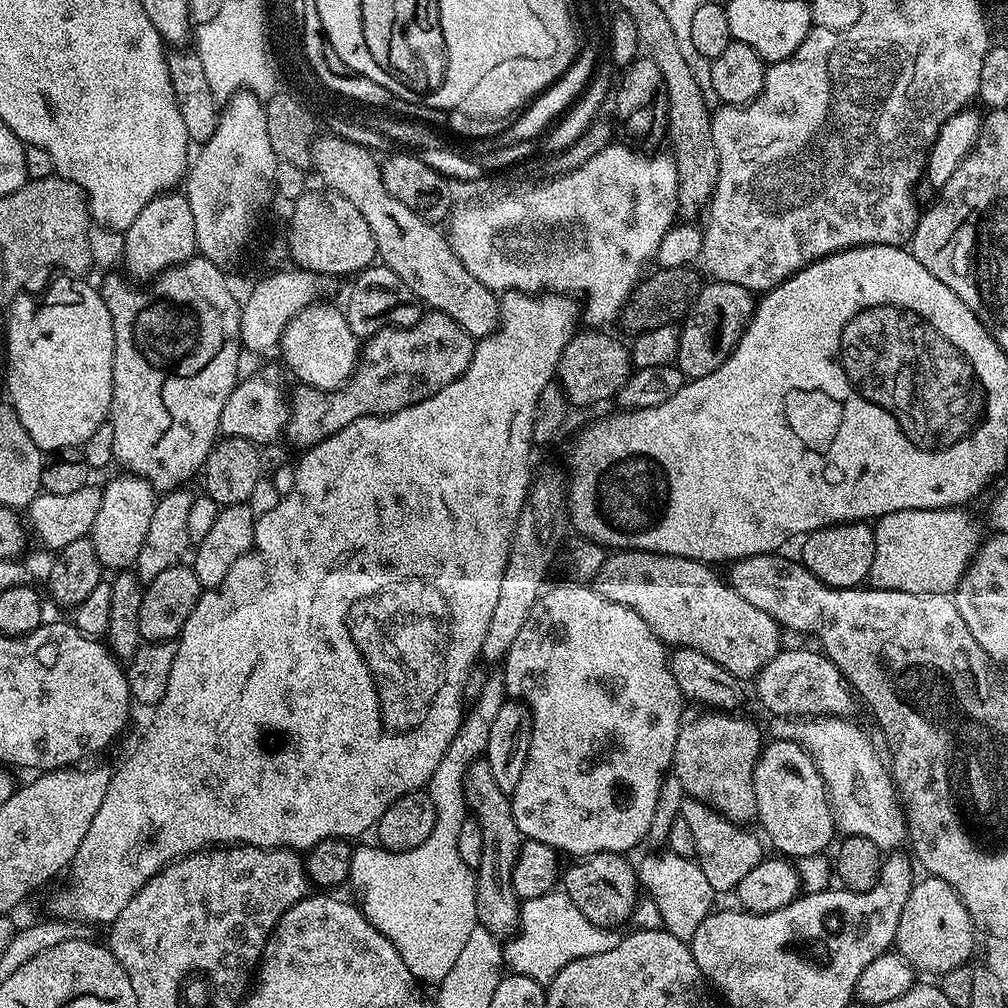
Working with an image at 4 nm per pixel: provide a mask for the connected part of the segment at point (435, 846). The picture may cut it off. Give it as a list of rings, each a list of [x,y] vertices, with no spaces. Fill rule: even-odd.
[[[503,675],[492,676],[480,688],[480,697],[476,700],[476,705],[471,705],[467,711],[442,762],[438,762],[438,770],[427,782],[426,791],[428,797],[434,802],[436,811],[436,821],[434,830],[430,830],[430,838],[422,842],[409,852],[390,852],[386,848],[373,846],[373,848],[353,847],[350,858],[350,874],[348,879],[351,887],[356,887],[361,892],[359,907],[364,916],[375,928],[402,954],[402,962],[410,970],[410,974],[416,977],[417,981],[425,985],[439,985],[440,981],[446,978],[454,967],[454,962],[458,959],[458,954],[465,948],[465,943],[470,937],[473,927],[478,924],[476,919],[476,873],[473,869],[462,862],[458,855],[458,833],[462,831],[462,822],[469,815],[468,803],[464,801],[464,779],[468,765],[478,759],[487,750],[487,735],[490,732],[491,723],[498,710],[501,710],[506,701]]]

